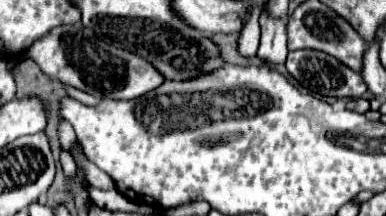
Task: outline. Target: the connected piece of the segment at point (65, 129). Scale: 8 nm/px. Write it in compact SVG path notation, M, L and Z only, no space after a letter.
M66 120L60 122L60 142L62 142L62 148L72 154L72 146L76 142L76 134L74 134L72 126Z

